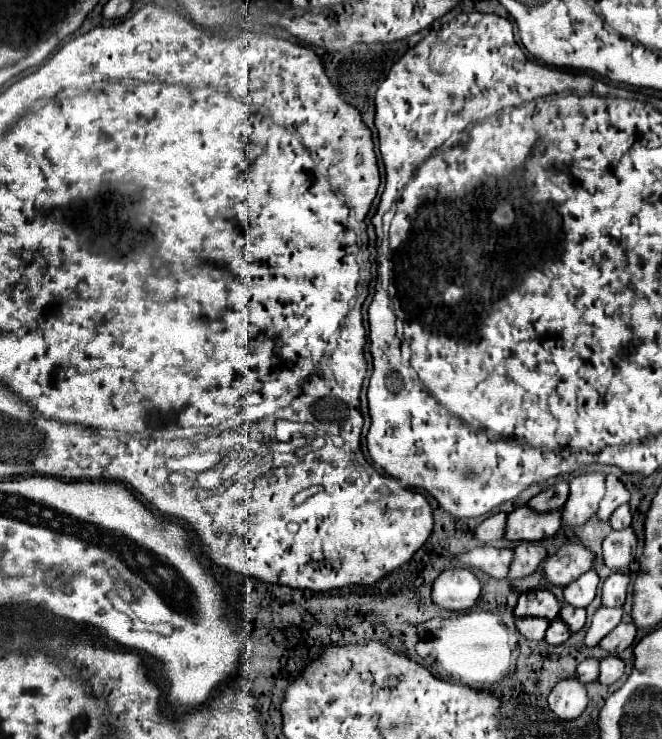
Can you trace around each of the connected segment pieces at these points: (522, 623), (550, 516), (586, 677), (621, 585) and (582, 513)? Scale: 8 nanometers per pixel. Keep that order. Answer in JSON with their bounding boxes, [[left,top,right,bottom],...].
[[515,616,549,640],[505,506,561,542],[577,658,599,684],[601,572,629,606],[563,472,605,526]]

